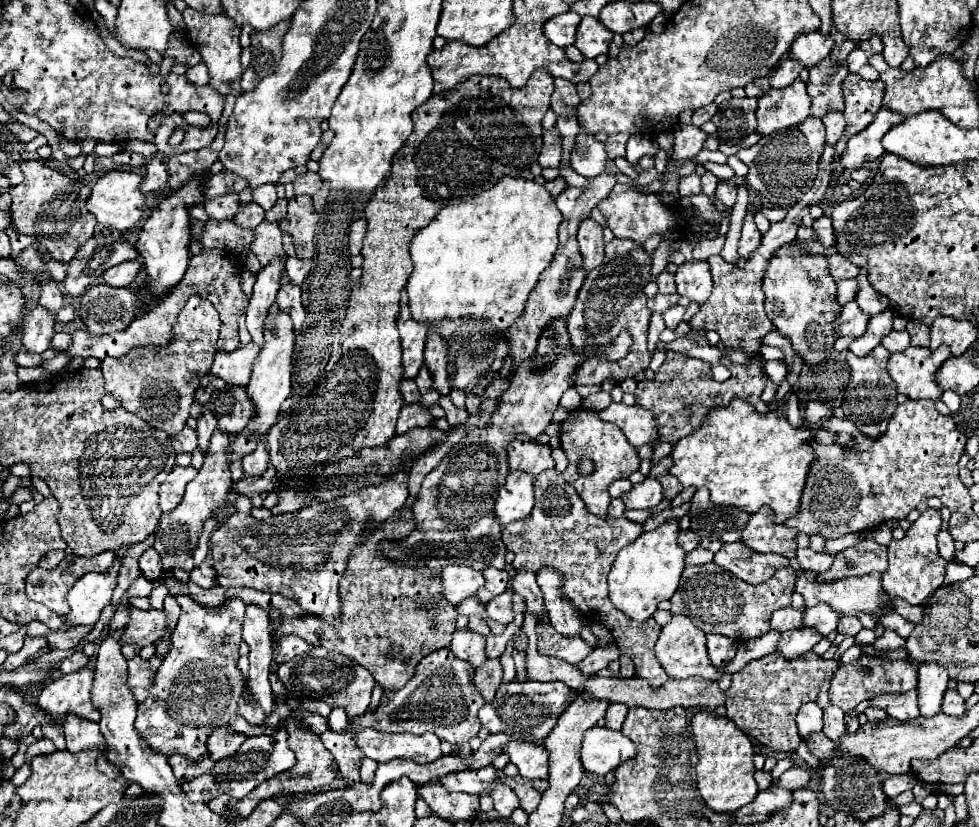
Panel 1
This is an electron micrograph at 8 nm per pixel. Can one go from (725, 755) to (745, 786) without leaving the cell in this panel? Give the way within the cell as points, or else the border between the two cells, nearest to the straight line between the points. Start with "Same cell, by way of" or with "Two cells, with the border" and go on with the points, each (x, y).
Same cell, by way of (729, 775)

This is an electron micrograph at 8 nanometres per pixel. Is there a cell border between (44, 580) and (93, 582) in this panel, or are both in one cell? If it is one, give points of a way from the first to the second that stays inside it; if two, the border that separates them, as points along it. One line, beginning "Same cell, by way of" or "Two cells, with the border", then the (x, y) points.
Two cells, with the border (62, 617), (69, 613), (69, 605), (65, 601), (68, 590), (71, 590), (71, 587), (87, 573), (106, 573), (110, 568), (114, 568), (117, 557)

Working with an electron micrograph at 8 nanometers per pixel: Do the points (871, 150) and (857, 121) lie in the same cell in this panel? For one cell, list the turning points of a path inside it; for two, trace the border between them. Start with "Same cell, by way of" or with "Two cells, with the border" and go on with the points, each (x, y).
Two cells, with the border (837, 159), (844, 153), (847, 141), (853, 135), (868, 127), (882, 106)

